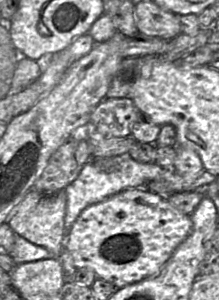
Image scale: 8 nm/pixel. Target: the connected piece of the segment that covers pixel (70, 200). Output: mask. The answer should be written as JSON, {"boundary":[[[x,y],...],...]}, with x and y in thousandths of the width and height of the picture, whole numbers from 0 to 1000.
{"boundary":[[[580,510],[521,527],[530,563],[511,570],[475,570],[457,563],[434,537],[406,537],[374,553],[352,593],[306,617],[292,630],[301,647],[301,713],[292,730],[297,783],[347,737],[365,710],[402,687],[461,673],[502,653],[589,627],[639,627],[662,620],[689,600],[703,600],[744,577],[753,560],[712,547],[648,543],[616,537]]]}

